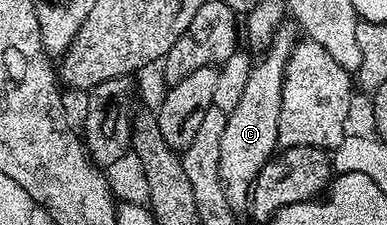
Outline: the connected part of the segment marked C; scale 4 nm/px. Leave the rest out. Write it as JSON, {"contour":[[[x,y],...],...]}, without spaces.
{"contour":[[[284,22],[276,28],[269,50],[252,63],[249,83],[241,93],[241,102],[227,113],[225,134],[221,134],[221,162],[219,177],[232,208],[246,209],[251,198],[251,188],[257,174],[267,165],[268,159],[277,152],[279,123],[281,122],[281,94],[283,71],[289,62],[289,54],[297,43],[297,28],[294,23]]]}

